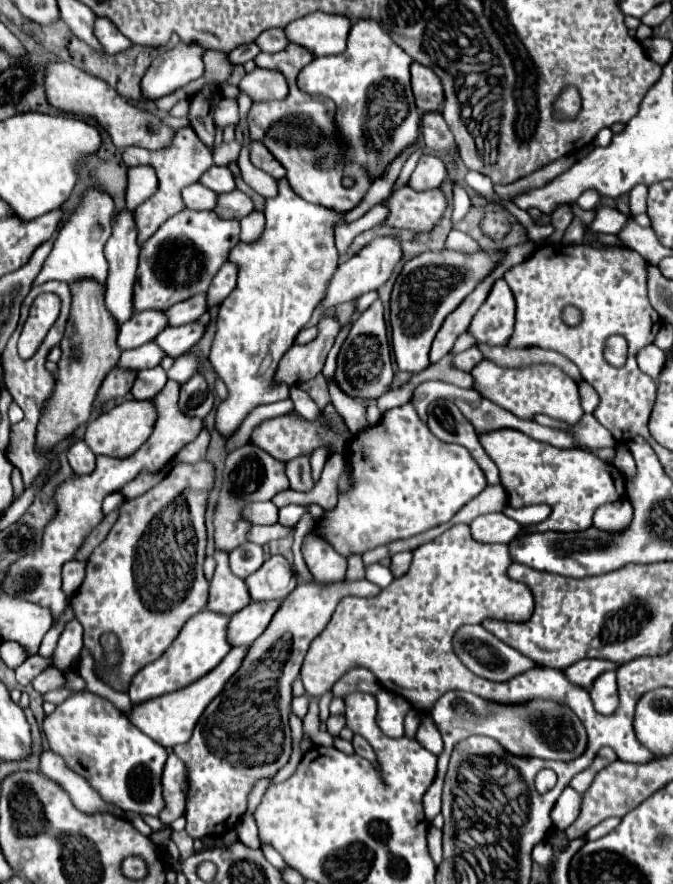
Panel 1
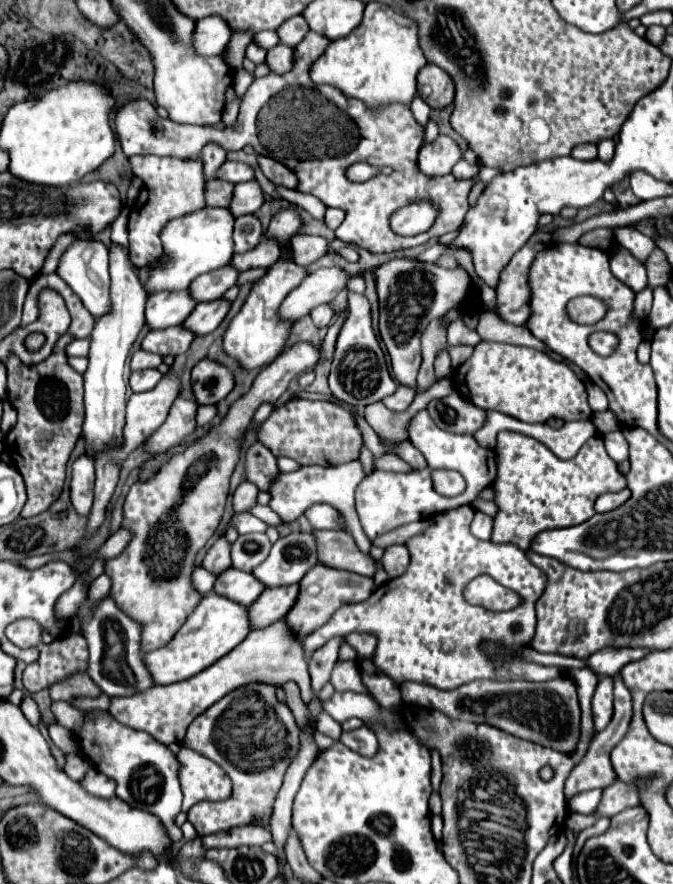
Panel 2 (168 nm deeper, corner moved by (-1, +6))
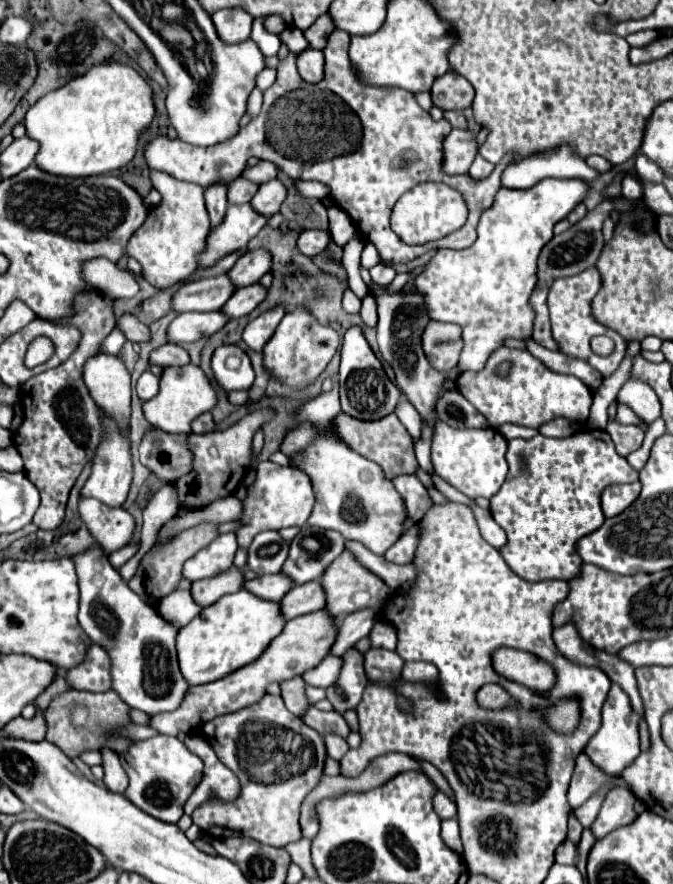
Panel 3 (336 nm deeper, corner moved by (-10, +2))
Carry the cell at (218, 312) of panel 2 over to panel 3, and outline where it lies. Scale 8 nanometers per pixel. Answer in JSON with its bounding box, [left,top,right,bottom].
[222,284,266,320]

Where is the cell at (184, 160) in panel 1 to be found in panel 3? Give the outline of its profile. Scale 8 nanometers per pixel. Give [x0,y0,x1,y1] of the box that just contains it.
[126,170,210,290]

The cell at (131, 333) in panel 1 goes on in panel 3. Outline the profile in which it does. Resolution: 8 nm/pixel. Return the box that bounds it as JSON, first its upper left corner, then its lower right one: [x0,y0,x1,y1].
[172,274,236,312]

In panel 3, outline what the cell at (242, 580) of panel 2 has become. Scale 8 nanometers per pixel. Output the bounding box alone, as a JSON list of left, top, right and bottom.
[244,572,294,602]

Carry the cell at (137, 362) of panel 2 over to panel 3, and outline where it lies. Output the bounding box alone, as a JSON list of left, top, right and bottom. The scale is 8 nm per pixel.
[150,344,190,366]

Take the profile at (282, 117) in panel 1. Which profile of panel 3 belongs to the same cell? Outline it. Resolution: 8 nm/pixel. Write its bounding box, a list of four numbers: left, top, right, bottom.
[146,30,512,262]

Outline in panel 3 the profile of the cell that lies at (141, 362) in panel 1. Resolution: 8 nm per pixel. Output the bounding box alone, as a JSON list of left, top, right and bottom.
[168,310,228,342]

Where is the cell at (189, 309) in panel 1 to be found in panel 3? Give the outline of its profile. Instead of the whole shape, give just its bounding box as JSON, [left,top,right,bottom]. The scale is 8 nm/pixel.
[228,248,272,288]

